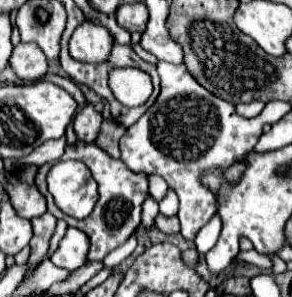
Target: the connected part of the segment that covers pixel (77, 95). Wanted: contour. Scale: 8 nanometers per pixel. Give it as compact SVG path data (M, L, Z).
M47 73L40 80L35 81L35 83L39 82L39 81L49 81L49 82L55 83L56 85L62 87L75 99L75 101L77 103L79 103L79 105L81 105L81 107L83 107L83 105L85 105L85 103L87 103L87 101L85 101L85 97L83 97L83 93L81 92L79 87L69 78L64 78L59 75Z

